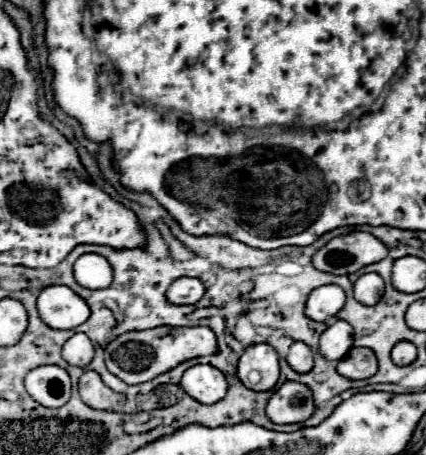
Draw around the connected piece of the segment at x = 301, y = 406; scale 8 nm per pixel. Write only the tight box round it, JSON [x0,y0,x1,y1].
[267,381,313,423]

